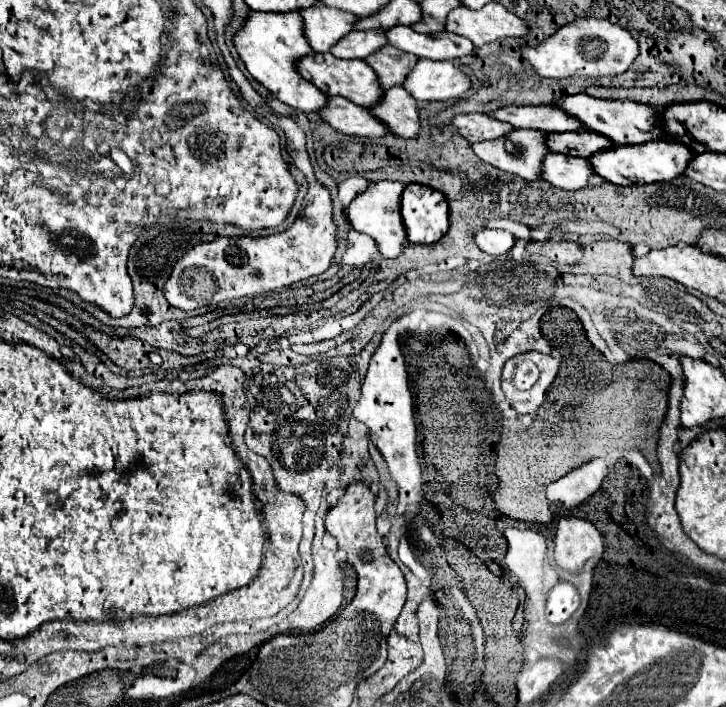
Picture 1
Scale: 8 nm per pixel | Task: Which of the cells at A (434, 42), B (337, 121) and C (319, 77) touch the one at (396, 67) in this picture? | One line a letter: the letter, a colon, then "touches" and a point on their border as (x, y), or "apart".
A: touches (405, 51)
B: apart
C: touches (375, 73)

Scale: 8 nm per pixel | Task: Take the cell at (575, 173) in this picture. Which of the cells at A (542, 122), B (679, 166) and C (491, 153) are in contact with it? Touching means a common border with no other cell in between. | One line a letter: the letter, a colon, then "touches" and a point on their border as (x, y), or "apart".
A: apart
B: touches (592, 165)
C: touches (543, 162)

